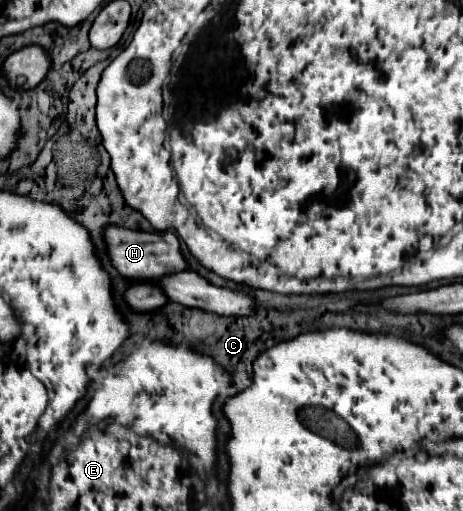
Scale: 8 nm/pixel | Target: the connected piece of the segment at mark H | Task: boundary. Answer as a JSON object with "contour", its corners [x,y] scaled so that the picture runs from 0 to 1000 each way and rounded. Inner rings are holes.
{"contour":[[[233,442],[229,477],[242,521],[285,548],[337,548],[376,532],[406,528],[406,509],[393,501],[389,474],[371,454],[298,454],[259,442]]]}

